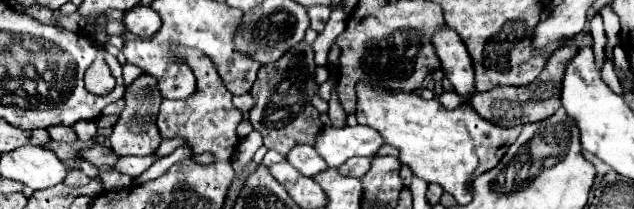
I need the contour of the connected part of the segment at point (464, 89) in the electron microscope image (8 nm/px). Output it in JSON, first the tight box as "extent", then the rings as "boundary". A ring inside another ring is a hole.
{"extent":[432,30,474,98],"boundary":[[[440,30],[432,44],[436,48],[436,54],[442,62],[442,70],[446,78],[452,82],[454,92],[460,98],[470,98],[474,94],[474,66],[472,60],[460,42],[460,36],[454,30]]]}

